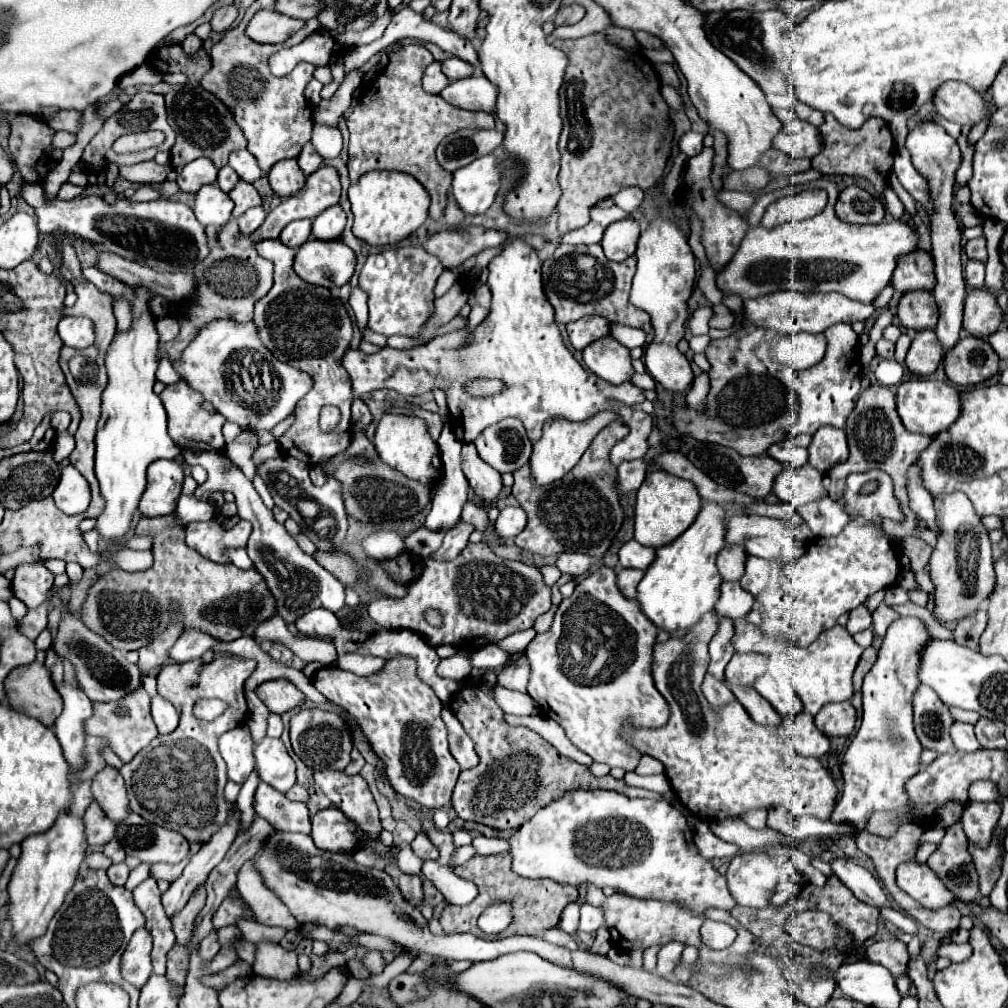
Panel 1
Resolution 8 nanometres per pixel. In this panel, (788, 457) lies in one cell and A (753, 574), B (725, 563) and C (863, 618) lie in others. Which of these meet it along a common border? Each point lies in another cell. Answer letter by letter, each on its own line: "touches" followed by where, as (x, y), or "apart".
A: apart
B: apart
C: apart

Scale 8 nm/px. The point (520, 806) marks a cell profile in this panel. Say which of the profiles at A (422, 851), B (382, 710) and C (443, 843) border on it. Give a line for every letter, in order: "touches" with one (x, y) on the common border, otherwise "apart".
A: apart
B: touches (452, 792)
C: apart

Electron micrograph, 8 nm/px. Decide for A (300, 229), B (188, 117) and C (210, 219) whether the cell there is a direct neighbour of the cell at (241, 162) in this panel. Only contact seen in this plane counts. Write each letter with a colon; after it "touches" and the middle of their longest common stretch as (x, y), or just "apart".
A: apart
B: touches (234, 151)
C: apart

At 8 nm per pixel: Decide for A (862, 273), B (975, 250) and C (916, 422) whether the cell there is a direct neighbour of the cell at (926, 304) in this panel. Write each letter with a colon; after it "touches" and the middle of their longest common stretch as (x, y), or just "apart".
A: apart
B: apart
C: apart

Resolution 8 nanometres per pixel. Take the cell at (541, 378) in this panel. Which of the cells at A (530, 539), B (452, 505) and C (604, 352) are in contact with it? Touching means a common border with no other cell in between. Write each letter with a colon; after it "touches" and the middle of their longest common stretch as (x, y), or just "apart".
A: touches (619, 441)
B: touches (455, 432)
C: touches (607, 381)

